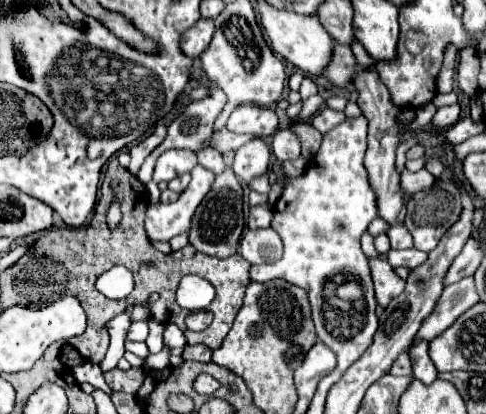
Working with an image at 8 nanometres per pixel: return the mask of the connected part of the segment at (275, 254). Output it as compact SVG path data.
M272 227L256 231L248 229L240 239L238 253L250 263L274 263L282 257L282 241Z

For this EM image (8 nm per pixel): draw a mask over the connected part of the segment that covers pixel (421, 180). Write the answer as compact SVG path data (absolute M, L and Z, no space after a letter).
M405 167L402 171L402 191L404 193L416 193L424 187L424 183L430 187L434 183L434 177L428 173L428 171L418 171L418 173L412 173Z

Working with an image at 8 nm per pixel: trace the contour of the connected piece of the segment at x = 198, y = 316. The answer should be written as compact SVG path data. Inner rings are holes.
M196 311L190 313L186 319L186 327L190 330L200 330L208 327L213 321L213 314L205 311Z

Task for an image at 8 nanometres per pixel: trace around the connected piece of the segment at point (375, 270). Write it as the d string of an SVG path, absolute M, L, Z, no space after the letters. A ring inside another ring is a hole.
M370 259L370 271L372 271L372 281L376 289L376 301L382 307L388 307L388 303L398 297L404 291L404 281L394 273L392 265L386 259Z

